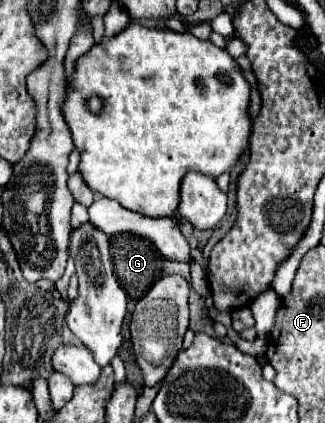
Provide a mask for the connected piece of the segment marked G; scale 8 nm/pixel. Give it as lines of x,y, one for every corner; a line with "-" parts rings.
118,233
110,237
110,251
122,289
128,295
144,295
162,269
162,255
154,243
132,233

